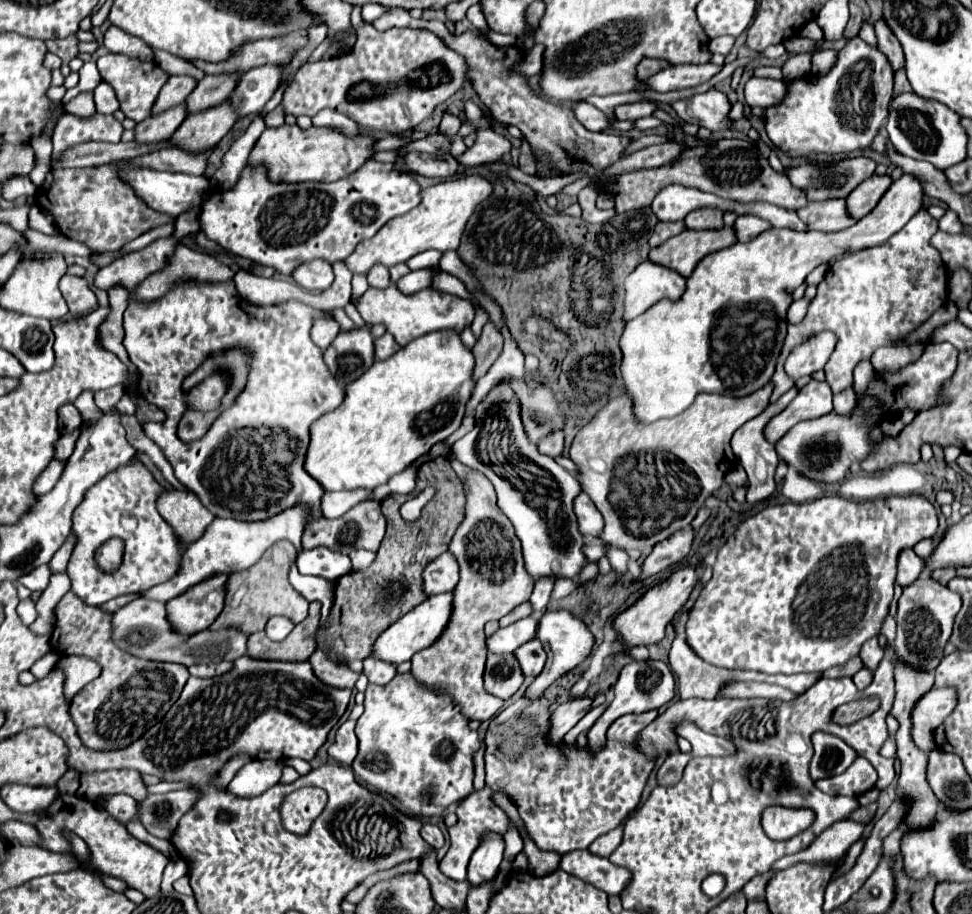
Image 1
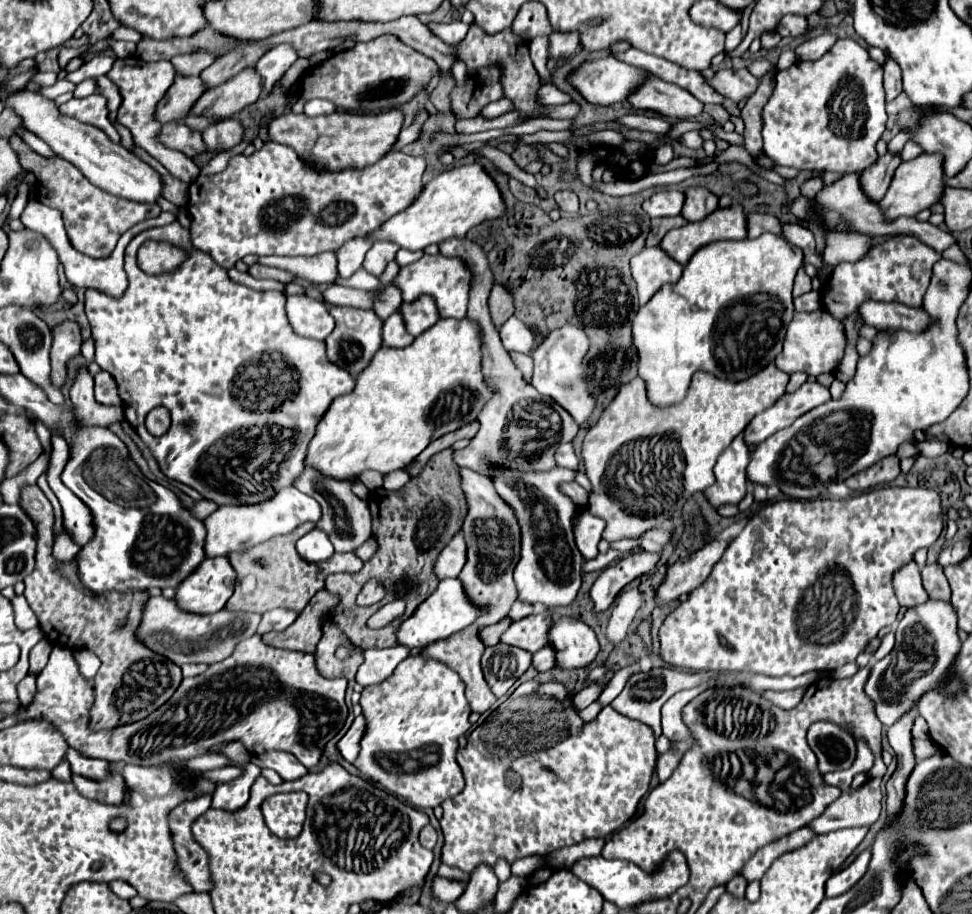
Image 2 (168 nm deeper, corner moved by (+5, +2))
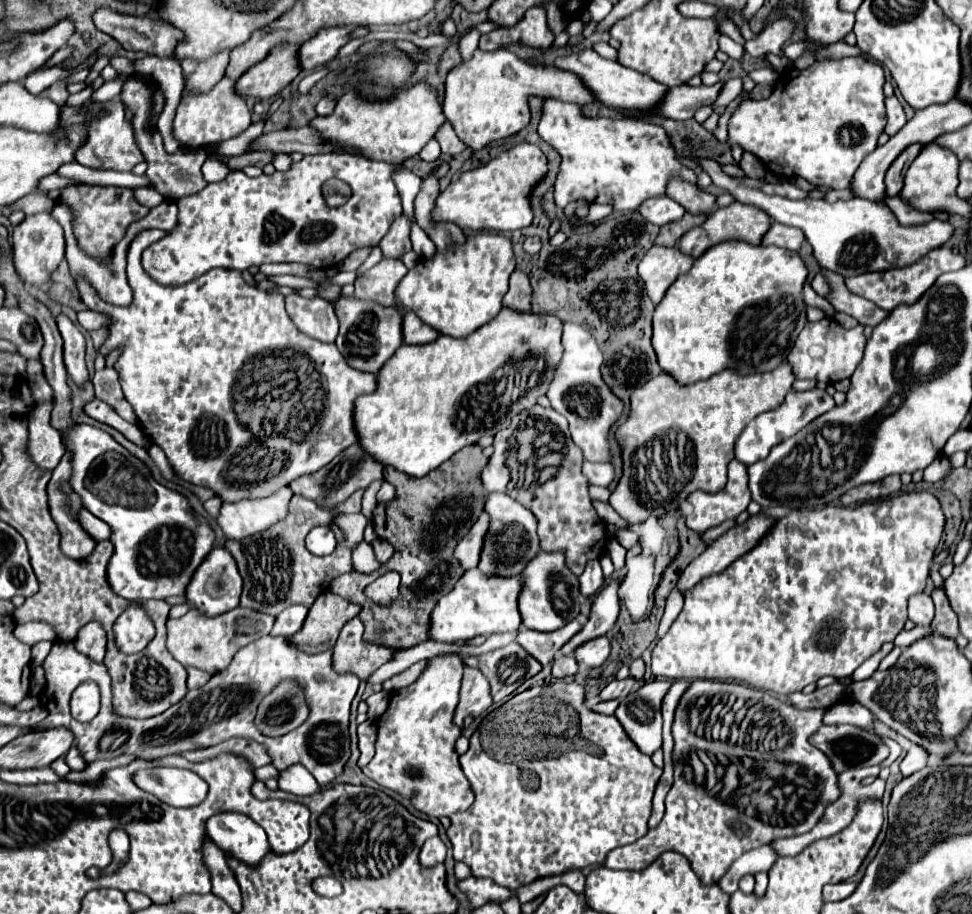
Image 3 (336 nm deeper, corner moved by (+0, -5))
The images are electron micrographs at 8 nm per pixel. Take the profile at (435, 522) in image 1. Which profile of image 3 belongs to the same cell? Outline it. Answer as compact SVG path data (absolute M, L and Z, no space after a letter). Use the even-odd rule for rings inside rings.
M475 444L467 446L467 450L455 454L451 462L445 462L439 470L433 470L423 478L413 478L395 470L393 466L385 466L385 480L395 486L395 498L381 502L375 508L373 528L377 536L391 542L397 552L387 564L371 574L353 572L343 574L331 582L331 590L335 594L355 604L363 604L359 618L363 618L367 642L379 642L381 646L401 650L413 648L429 638L427 632L435 604L453 590L465 572L455 560L453 550L483 512L487 492L481 484L481 470L487 466L487 462L489 458L483 454L483 448ZM389 570L403 574L403 580L399 586L399 596L391 604L381 606L371 602L363 590L367 584ZM367 604L373 604L373 608ZM377 628L383 628L383 632L377 634Z

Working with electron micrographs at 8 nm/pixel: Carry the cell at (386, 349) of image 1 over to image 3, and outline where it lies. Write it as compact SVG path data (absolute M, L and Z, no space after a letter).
M411 310L405 312L405 318L403 318L403 342L405 344L427 344L427 342L433 342L437 336L439 332L427 326L425 322L421 322L419 316L415 316Z

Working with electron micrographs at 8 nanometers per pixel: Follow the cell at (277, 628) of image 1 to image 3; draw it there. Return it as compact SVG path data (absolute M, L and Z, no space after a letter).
M289 606L287 610L283 610L277 616L275 626L271 630L271 636L293 636L293 634L297 634L303 626L305 616L307 616L305 606Z

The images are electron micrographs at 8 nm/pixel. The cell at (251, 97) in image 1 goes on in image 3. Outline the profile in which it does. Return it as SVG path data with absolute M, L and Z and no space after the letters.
M355 24L347 26L325 26L311 40L307 40L299 50L299 60L303 70L321 66L337 56L337 52L353 38Z

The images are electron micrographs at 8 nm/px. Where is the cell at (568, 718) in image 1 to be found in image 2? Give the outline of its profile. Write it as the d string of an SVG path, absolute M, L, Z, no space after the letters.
M590 683L588 687L584 687L580 693L572 695L572 705L576 711L582 711L584 707L588 707L590 703L594 703L602 691L602 683Z

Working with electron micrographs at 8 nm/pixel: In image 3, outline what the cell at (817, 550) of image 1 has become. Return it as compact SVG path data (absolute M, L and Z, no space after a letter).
M909 492L899 494L885 500L865 502L859 506L825 506L821 510L805 512L793 510L791 514L777 520L771 532L745 556L735 560L723 572L711 574L685 592L685 606L669 632L657 642L651 656L651 672L655 676L671 678L671 680L689 680L689 678L707 678L707 680L738 681L755 688L771 692L774 696L783 697L791 692L801 692L807 684L817 682L823 676L845 678L851 676L869 656L873 656L885 642L893 642L895 636L903 630L907 622L907 602L911 596L921 594L925 590L925 582L929 576L929 568L933 564L935 548L941 540L945 526L945 516L941 512L939 500L931 492Z

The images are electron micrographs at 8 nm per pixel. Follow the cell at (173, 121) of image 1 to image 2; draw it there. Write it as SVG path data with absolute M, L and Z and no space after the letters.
M176 77L170 91L160 99L156 107L158 123L172 123L174 119L184 119L196 99L204 93L204 83L200 77Z

